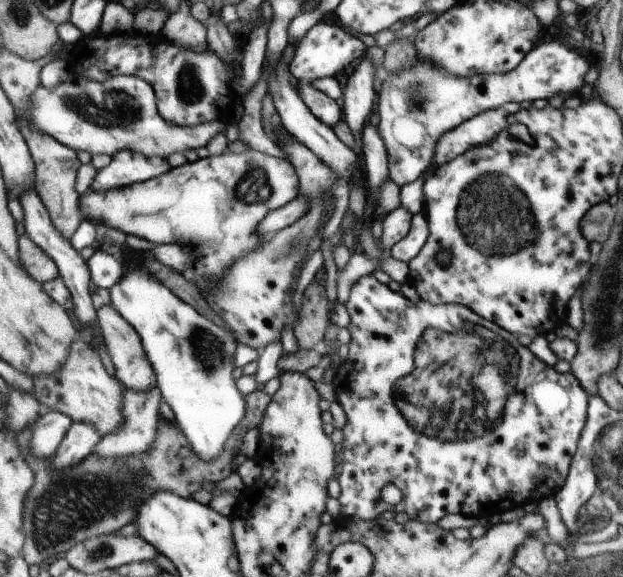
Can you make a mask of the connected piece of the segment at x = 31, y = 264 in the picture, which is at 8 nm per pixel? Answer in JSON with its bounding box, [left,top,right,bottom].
[21,233,60,284]

